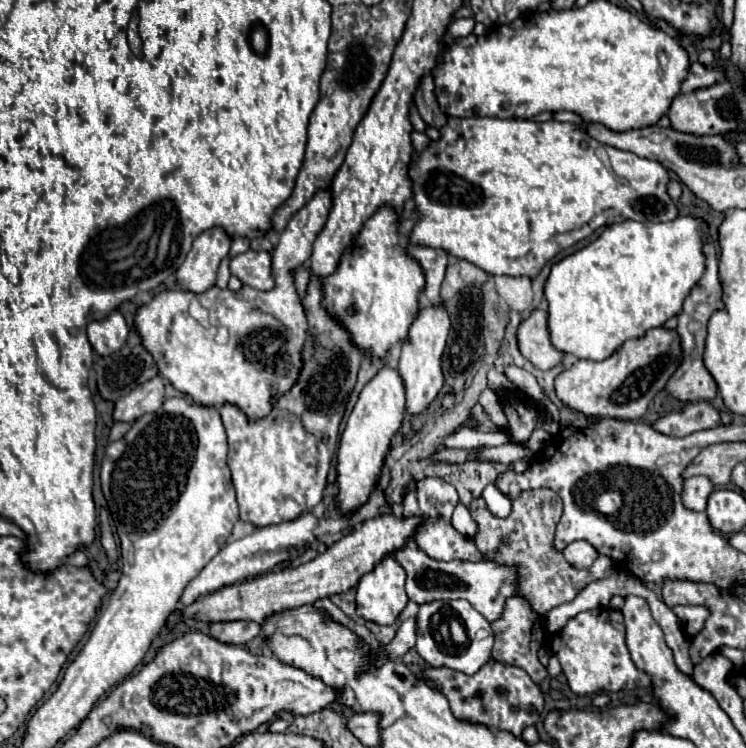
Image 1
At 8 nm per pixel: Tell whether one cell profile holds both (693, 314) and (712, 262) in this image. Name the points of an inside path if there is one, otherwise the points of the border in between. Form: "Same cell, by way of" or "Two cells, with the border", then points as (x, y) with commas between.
Same cell, by way of (709, 309)

